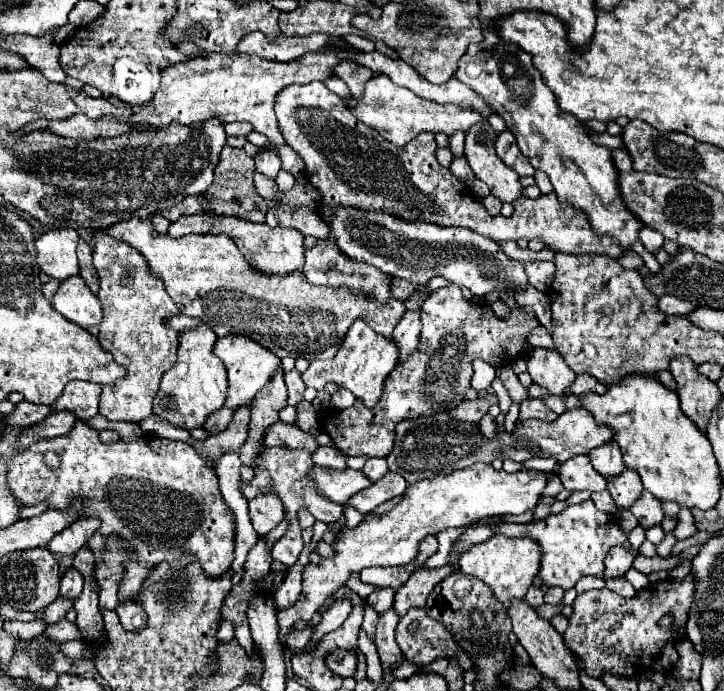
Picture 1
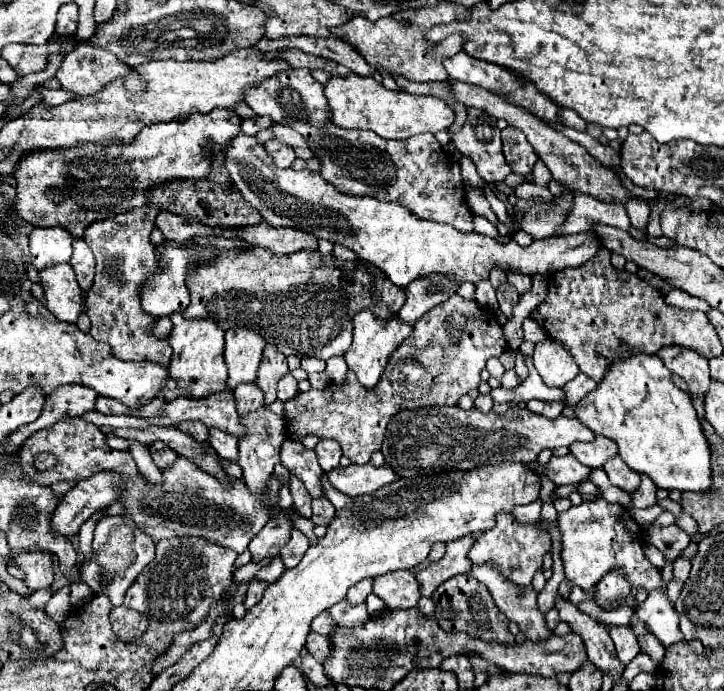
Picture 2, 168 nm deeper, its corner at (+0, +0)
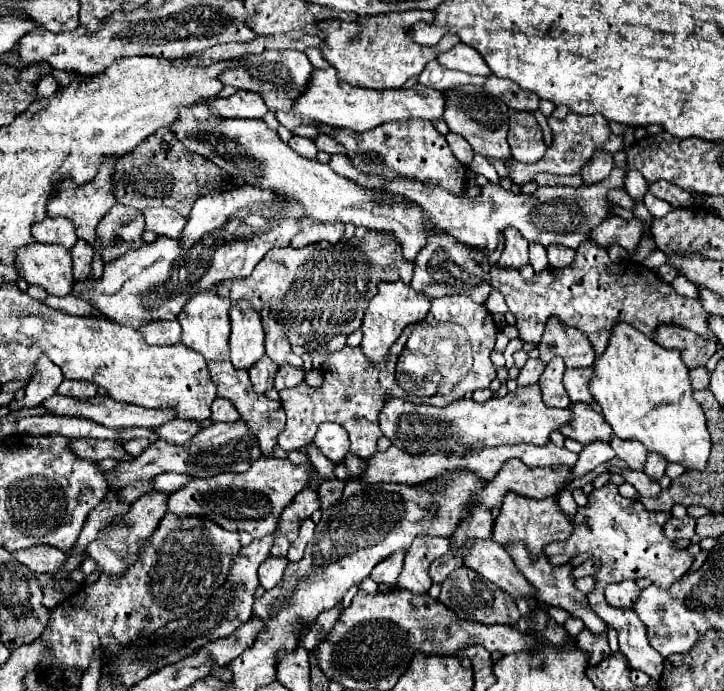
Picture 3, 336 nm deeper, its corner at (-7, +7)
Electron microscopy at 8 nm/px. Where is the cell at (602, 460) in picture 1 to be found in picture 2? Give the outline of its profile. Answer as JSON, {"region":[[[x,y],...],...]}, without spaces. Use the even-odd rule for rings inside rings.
{"region":[[[597,436],[593,442],[577,442],[573,446],[569,446],[571,454],[577,456],[577,460],[581,460],[585,466],[589,468],[603,468],[603,464],[609,458],[617,456],[617,444],[609,438]]]}

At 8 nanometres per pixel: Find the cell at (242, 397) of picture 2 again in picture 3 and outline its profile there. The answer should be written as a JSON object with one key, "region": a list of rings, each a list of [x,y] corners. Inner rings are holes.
{"region":[[[264,355],[262,359],[258,359],[258,363],[254,363],[254,365],[248,369],[250,381],[252,381],[256,393],[264,393],[264,391],[272,389],[276,371],[278,371],[278,365],[276,365],[270,357],[266,357],[266,355]]]}

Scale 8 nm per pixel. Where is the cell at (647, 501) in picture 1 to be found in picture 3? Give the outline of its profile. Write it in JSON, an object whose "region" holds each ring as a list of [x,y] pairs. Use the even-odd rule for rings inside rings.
{"region":[[[648,453],[648,459],[646,459],[646,467],[644,467],[644,471],[646,471],[646,475],[652,477],[654,481],[660,481],[660,477],[662,477],[664,471],[666,471],[666,465],[668,465],[668,461],[666,461],[662,455]]]}

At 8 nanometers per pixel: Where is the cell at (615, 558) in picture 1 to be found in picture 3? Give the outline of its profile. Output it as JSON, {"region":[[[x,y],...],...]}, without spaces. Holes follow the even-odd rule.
{"region":[[[620,581],[620,583],[614,583],[614,585],[606,587],[606,601],[612,607],[630,609],[632,603],[636,601],[636,595],[640,595],[640,589],[638,589],[636,581]]]}

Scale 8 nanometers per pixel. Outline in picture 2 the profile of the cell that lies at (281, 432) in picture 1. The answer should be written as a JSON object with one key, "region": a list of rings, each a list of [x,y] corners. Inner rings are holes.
{"region":[[[211,394],[203,400],[191,398],[175,398],[163,406],[163,414],[157,418],[149,418],[155,426],[171,426],[183,420],[201,420],[211,428],[219,428],[235,438],[245,438],[247,430],[239,424],[239,416],[235,414],[235,398],[233,394]]]}

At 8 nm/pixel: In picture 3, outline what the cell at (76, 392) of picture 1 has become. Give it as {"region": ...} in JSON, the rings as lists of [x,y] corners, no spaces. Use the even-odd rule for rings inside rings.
{"region":[[[64,379],[62,385],[58,387],[60,395],[74,397],[74,399],[92,399],[96,395],[98,387],[88,381],[76,381],[76,379]]]}

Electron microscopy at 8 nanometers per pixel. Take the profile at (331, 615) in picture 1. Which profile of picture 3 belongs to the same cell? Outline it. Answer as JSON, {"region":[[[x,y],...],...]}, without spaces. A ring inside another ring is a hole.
{"region":[[[392,553],[388,559],[382,559],[374,569],[372,569],[372,579],[376,583],[388,583],[388,585],[396,585],[400,573],[404,567],[404,553]]]}

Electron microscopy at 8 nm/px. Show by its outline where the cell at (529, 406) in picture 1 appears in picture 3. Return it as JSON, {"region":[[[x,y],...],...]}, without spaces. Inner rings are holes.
{"region":[[[554,357],[546,371],[542,373],[540,377],[540,387],[542,387],[542,399],[548,407],[568,407],[570,405],[570,399],[568,399],[568,393],[564,391],[562,387],[562,377],[564,377],[564,361],[560,357]]]}

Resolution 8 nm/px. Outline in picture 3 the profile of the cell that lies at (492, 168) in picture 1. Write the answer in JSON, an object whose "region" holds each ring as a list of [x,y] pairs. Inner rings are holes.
{"region":[[[458,85],[452,89],[446,89],[446,105],[444,105],[444,115],[442,119],[446,121],[448,129],[452,133],[462,135],[476,153],[484,157],[494,157],[500,161],[506,161],[510,157],[510,147],[506,143],[506,133],[508,133],[508,107],[504,105],[502,99],[496,99],[488,93],[482,93],[482,87],[474,85]]]}

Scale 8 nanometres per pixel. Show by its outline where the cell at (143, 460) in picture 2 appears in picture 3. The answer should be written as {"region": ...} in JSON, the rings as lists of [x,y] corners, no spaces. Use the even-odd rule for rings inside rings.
{"region":[[[164,473],[164,475],[158,475],[158,477],[156,477],[156,489],[174,493],[174,491],[182,489],[184,485],[188,485],[192,479],[194,479],[194,477],[190,477],[190,475],[186,475],[186,473]]]}

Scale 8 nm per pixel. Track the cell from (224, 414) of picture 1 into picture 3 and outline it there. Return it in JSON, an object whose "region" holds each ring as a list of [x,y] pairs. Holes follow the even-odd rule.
{"region":[[[172,419],[166,421],[158,427],[154,427],[156,437],[160,437],[166,443],[186,443],[188,439],[192,439],[198,433],[200,425],[196,423],[184,423],[182,419]]]}

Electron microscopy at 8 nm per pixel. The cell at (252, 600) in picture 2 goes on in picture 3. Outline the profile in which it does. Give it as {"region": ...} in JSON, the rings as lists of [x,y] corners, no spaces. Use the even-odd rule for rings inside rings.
{"region":[[[268,557],[260,569],[258,569],[258,579],[260,579],[260,585],[268,591],[272,589],[280,579],[282,579],[282,573],[288,565],[288,559],[286,557]]]}

